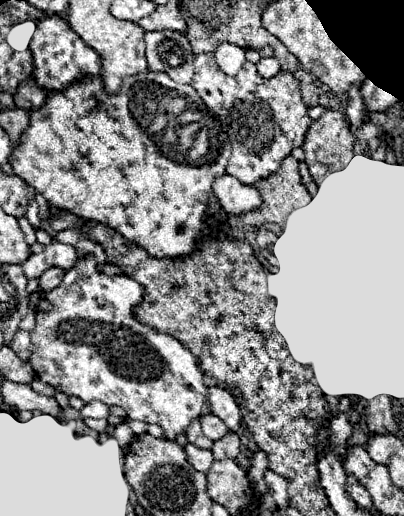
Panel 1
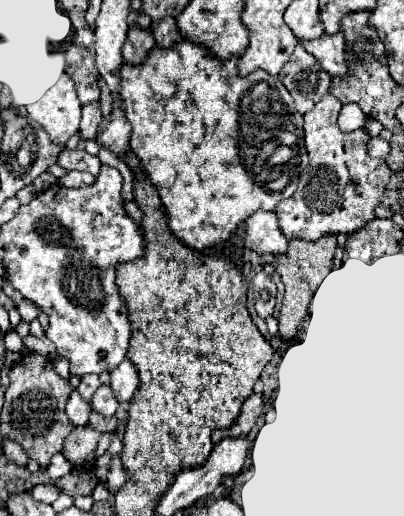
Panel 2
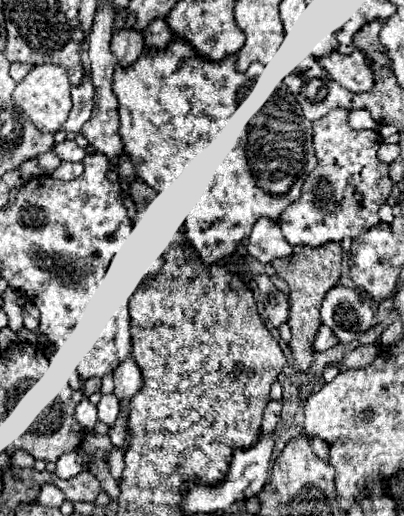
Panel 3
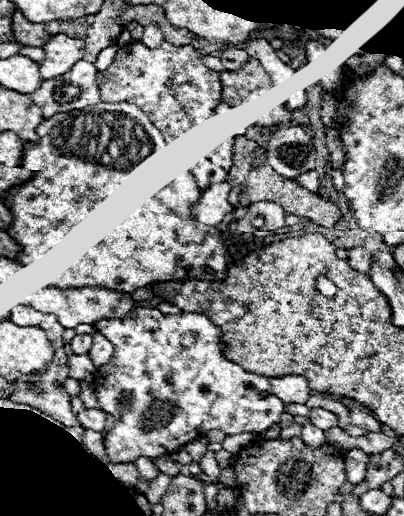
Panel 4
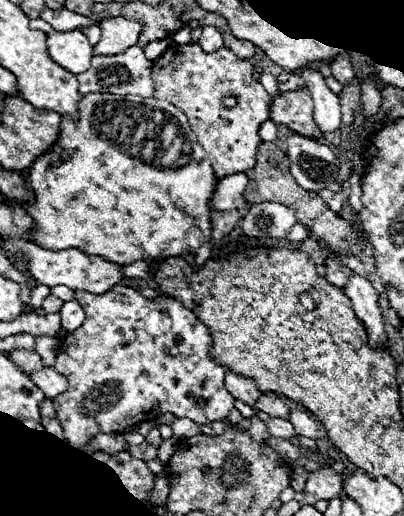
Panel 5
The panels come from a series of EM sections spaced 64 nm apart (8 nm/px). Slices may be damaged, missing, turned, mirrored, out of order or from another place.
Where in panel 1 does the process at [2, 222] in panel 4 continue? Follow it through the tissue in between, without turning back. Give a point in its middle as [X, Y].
[30, 95]

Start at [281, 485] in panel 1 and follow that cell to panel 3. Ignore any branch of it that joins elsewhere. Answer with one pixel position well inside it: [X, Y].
[116, 457]

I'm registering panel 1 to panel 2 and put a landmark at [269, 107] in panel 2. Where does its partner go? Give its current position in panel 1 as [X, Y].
[160, 98]

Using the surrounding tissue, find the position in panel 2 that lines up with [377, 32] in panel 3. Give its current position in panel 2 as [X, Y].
[359, 18]

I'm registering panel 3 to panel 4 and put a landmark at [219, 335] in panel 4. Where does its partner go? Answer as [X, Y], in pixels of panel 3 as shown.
[152, 290]

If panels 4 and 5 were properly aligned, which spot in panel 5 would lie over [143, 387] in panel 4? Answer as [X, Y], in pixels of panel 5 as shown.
[107, 363]

